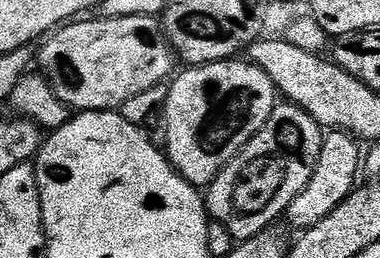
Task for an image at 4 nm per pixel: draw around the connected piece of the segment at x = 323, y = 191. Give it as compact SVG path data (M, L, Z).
M331 129L324 134L321 157L317 157L317 169L313 177L309 177L309 185L305 185L305 189L293 197L285 212L285 219L296 227L296 232L302 233L317 225L317 221L325 221L325 217L329 217L329 213L333 213L333 209L337 209L337 205L341 205L341 201L345 201L345 197L355 190L355 174L361 171L361 151L359 155L358 146L360 144L355 136L348 135L346 131Z

